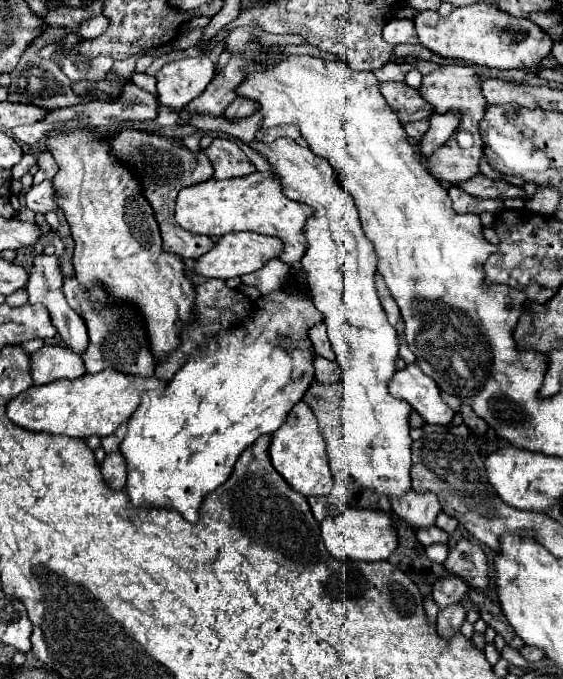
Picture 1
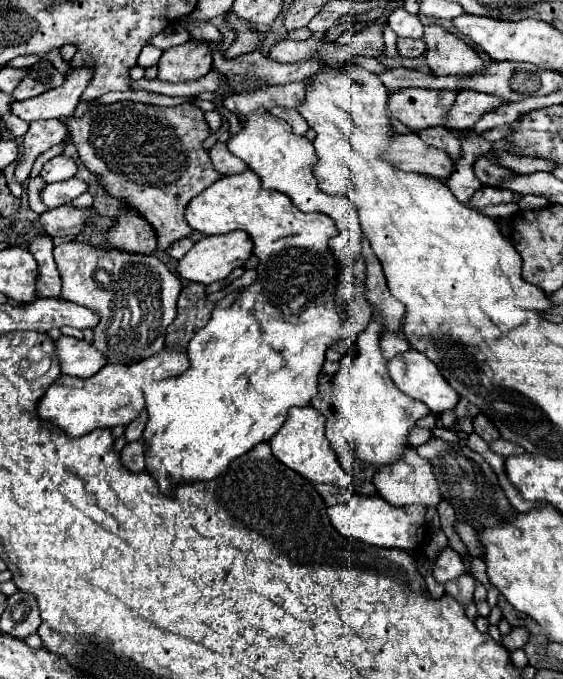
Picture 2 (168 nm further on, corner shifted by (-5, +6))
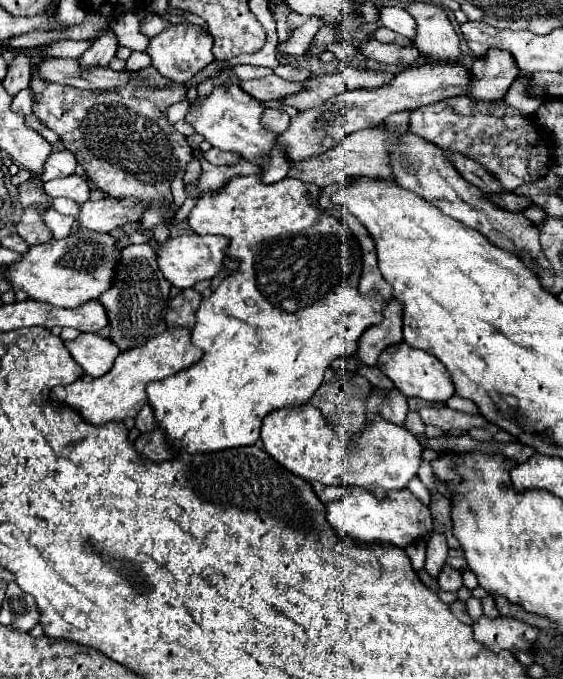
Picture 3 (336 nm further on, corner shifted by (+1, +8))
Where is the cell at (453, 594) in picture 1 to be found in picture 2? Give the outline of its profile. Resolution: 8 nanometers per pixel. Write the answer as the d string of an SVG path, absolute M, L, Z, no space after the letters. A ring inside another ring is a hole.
M450 547L442 549L438 559L434 561L434 567L432 567L434 579L438 583L448 583L448 581L460 577L462 573L466 573L466 567L464 567L460 555L454 549L450 549Z

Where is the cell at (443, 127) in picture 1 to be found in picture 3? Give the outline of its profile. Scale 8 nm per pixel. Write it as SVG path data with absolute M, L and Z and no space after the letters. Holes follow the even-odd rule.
M490 49L482 59L476 59L472 63L472 67L470 67L470 89L466 95L472 101L498 101L506 95L508 87L518 77L518 73L520 73L520 69L516 67L510 53L500 51L500 49Z

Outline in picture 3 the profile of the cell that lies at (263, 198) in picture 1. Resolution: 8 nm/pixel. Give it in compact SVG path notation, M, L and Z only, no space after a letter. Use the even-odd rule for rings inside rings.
M234 177L234 181L226 181L226 185L222 185L222 189L218 189L218 193L214 193L214 197L210 197L210 193L206 197L200 197L196 207L192 209L192 213L188 215L188 225L194 233L198 235L224 235L230 239L230 247L228 247L228 257L238 259L240 267L234 275L228 275L220 281L220 285L214 289L214 293L206 299L202 299L198 311L196 311L196 325L192 329L192 345L196 349L202 351L202 357L198 363L194 363L192 367L170 375L162 381L150 381L150 385L146 387L148 393L148 403L154 411L154 419L158 421L158 427L170 437L170 445L174 445L174 457L180 453L206 453L206 451L222 451L222 449L232 449L232 447L244 447L244 445L254 445L260 441L260 425L262 419L282 407L298 407L304 405L314 391L320 387L322 377L326 367L338 359L338 357L352 357L358 349L358 339L364 333L366 327L376 325L382 321L382 301L374 295L360 295L358 293L358 281L360 281L360 273L362 273L362 257L360 257L360 245L354 241L354 235L350 233L350 229L346 225L342 225L342 221L338 221L332 215L326 215L318 209L314 209L308 201L310 195L314 195L318 199L320 189L312 183L304 183L298 179L290 179L286 177L284 181L266 185L260 181L260 177Z

